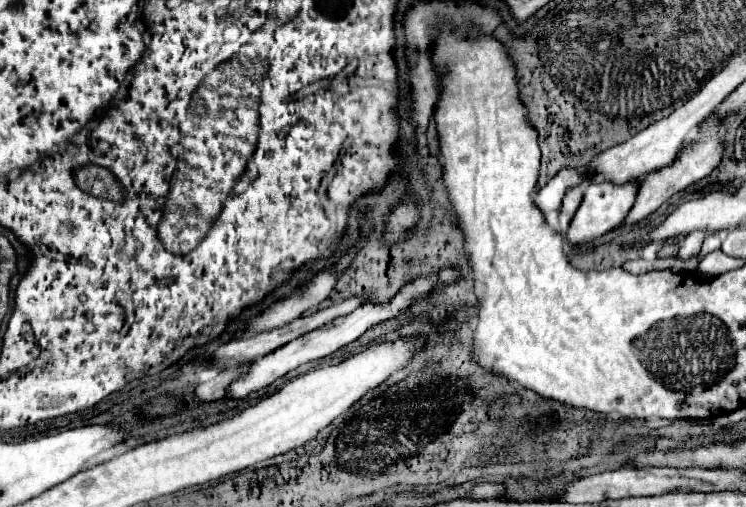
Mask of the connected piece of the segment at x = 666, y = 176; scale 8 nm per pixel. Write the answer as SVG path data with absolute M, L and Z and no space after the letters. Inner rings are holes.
M709 116L709 118L699 126L699 138L697 138L693 144L685 146L685 150L681 150L679 158L675 158L675 162L673 162L671 166L659 168L659 170L655 170L655 172L649 174L649 182L645 182L645 186L639 188L637 198L635 198L635 204L633 204L631 210L627 212L627 216L625 216L625 220L621 222L621 226L627 226L627 224L631 226L631 224L637 224L637 222L645 220L645 218L647 218L649 214L653 214L663 202L667 202L673 194L677 194L677 192L685 190L687 186L699 182L701 178L709 176L709 174L717 168L717 164L719 164L719 160L721 160L721 156L723 156L721 132L723 132L725 128L727 128L727 124L719 126L719 122L713 122L713 116Z

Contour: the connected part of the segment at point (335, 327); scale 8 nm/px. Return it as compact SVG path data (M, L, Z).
M417 278L415 282L407 284L393 300L389 300L389 302L385 302L385 304L363 304L361 308L353 310L351 314L341 316L341 318L335 318L335 320L327 322L323 328L313 330L313 332L307 332L307 334L295 338L293 342L289 342L289 344L277 348L275 352L269 352L267 356L255 360L255 362L249 366L249 370L247 370L245 374L239 374L239 376L229 384L229 390L227 390L225 398L227 398L227 400L243 400L243 398L247 398L251 392L257 392L257 390L261 390L261 388L267 388L267 386L273 384L275 380L283 378L289 370L295 370L297 366L301 366L301 364L305 364L305 362L319 360L319 358L325 358L325 356L337 352L339 348L347 346L349 342L357 340L357 338L359 338L365 330L369 330L371 326L375 326L375 324L379 324L379 322L385 322L385 320L389 320L389 318L399 316L405 308L409 308L409 306L417 300L417 296L425 294L425 290L429 290L429 286L433 286L429 278Z

